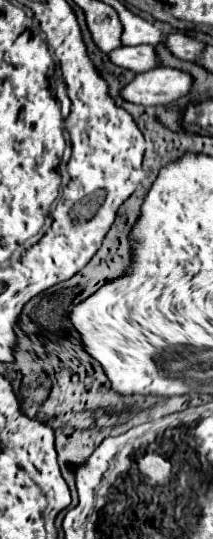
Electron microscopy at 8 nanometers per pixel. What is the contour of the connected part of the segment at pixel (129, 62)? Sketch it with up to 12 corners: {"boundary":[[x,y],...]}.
{"boundary":[[120,46],[114,66],[146,72],[158,68],[152,46]]}

